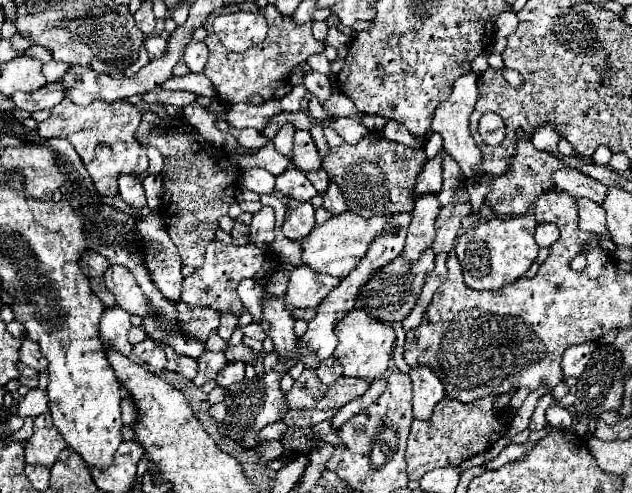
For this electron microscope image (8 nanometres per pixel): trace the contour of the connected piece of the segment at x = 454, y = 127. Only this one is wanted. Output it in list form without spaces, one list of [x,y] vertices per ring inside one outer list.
[[[470,71],[470,73],[462,75],[460,79],[456,79],[454,89],[452,89],[452,95],[436,109],[434,121],[432,121],[432,131],[436,131],[436,133],[442,135],[446,153],[452,155],[452,159],[460,165],[464,177],[480,177],[480,175],[484,175],[484,169],[482,169],[482,165],[480,165],[480,163],[482,163],[480,147],[474,143],[474,139],[472,139],[472,135],[470,135],[470,131],[468,131],[468,117],[470,117],[470,113],[474,111],[476,99],[478,99],[476,75]]]

